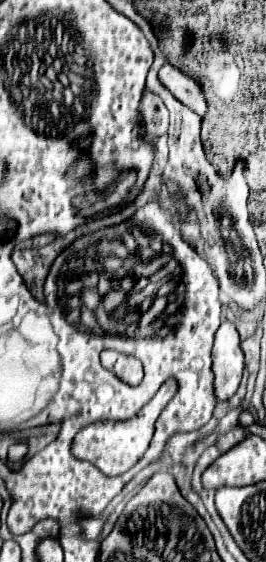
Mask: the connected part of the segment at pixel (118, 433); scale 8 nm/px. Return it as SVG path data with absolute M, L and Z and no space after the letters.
M169 378L159 388L159 392L141 408L141 412L135 418L125 420L125 422L113 422L113 420L93 422L91 426L81 428L79 434L73 438L73 444L71 444L73 456L79 460L85 460L85 462L91 462L93 466L97 466L107 476L119 476L119 474L127 472L147 452L151 436L153 436L155 420L159 418L161 410L167 406L167 402L175 396L175 390L177 390L177 382L175 382L175 378Z

